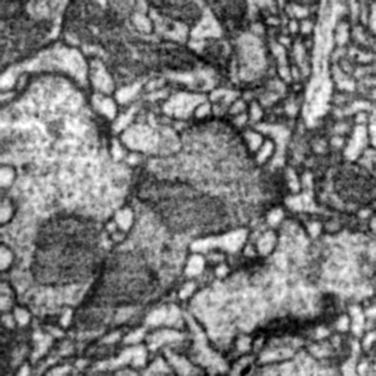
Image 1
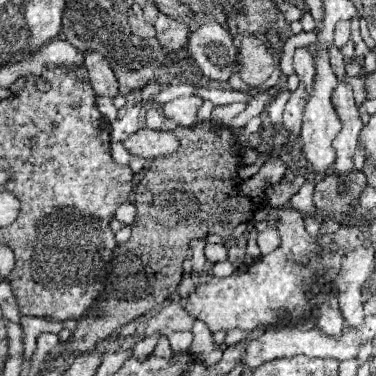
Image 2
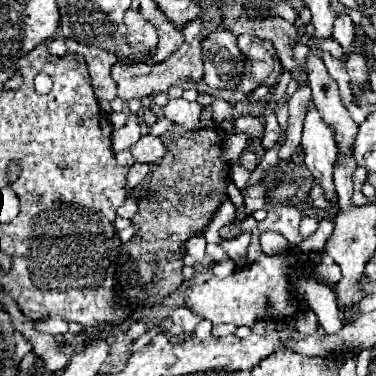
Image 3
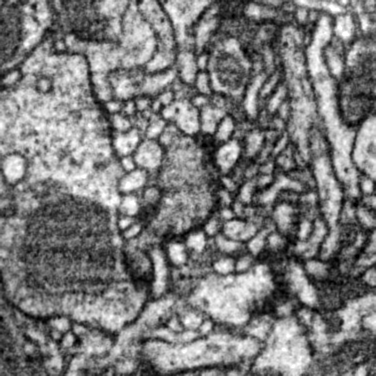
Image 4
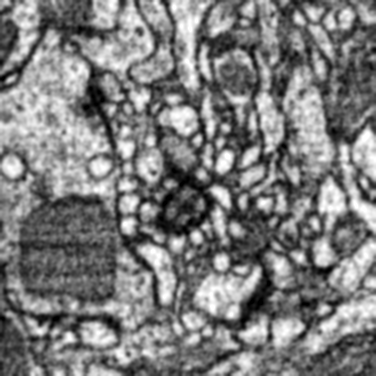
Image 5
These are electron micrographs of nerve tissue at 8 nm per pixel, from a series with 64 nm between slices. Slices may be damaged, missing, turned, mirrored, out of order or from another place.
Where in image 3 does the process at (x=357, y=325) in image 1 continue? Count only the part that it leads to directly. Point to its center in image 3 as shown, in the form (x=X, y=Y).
(x=352, y=247)

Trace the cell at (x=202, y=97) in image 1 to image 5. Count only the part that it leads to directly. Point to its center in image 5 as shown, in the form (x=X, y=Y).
(x=184, y=120)

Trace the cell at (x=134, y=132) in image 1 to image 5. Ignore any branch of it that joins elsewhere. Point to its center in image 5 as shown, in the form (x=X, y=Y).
(x=151, y=163)

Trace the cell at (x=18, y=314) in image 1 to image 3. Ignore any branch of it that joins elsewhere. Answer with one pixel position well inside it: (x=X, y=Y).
(x=54, y=325)

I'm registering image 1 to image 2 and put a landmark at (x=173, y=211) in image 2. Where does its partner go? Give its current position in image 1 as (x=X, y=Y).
(x=173, y=211)

